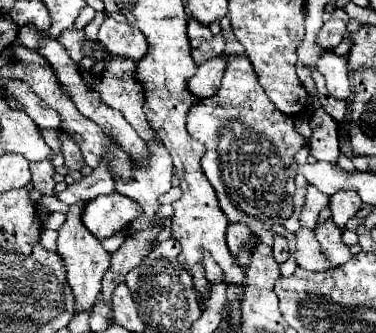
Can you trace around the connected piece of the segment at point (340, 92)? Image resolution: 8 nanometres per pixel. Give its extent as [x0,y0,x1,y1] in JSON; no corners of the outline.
[317,52,351,100]

